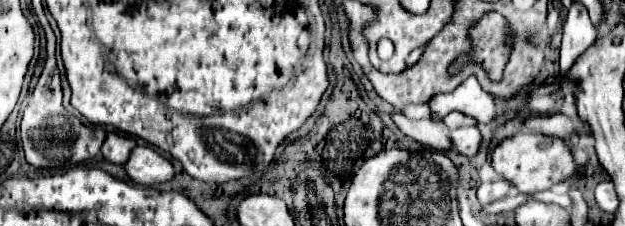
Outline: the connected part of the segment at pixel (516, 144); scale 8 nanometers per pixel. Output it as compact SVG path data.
M519 133L503 139L491 151L491 167L509 183L513 183L521 193L545 191L575 173L575 161L571 151L561 139L551 139L535 133Z

